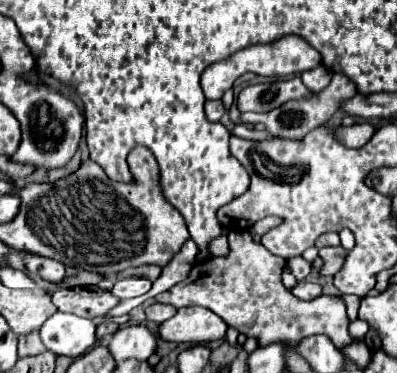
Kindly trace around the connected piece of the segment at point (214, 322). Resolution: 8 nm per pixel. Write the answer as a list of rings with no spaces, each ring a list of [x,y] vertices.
[[[183,307],[159,325],[159,337],[173,343],[207,343],[223,339],[227,333],[225,321],[209,309]]]

